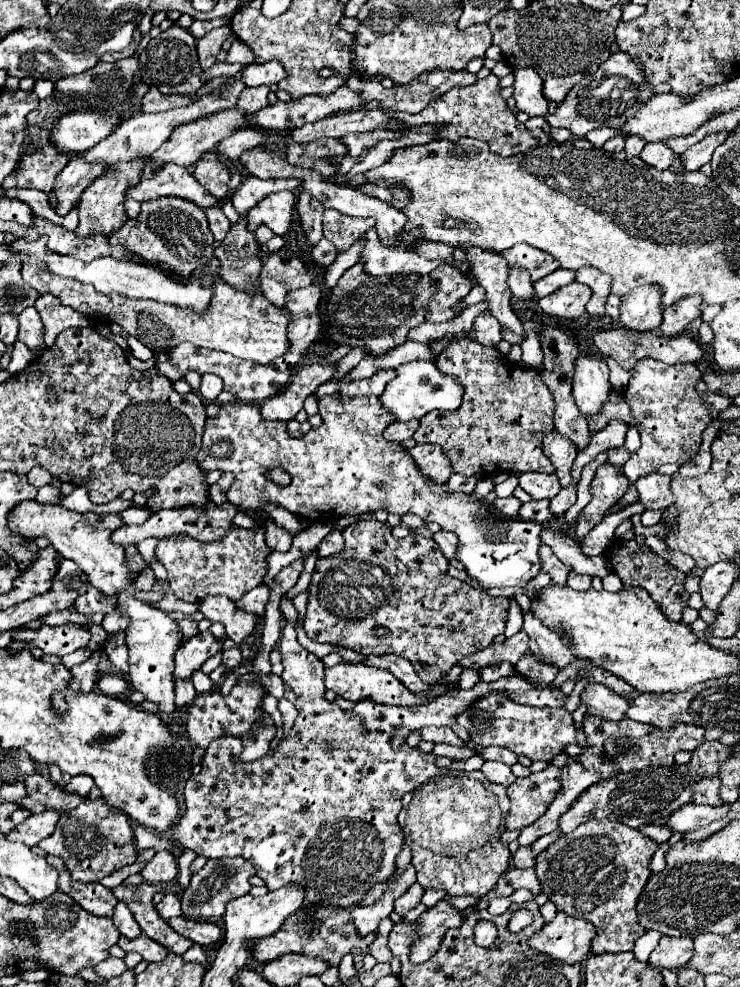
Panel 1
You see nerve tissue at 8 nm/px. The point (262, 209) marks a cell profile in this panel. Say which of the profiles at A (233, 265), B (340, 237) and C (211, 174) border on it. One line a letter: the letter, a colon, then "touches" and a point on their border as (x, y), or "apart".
A: touches (246, 226)
B: apart
C: apart

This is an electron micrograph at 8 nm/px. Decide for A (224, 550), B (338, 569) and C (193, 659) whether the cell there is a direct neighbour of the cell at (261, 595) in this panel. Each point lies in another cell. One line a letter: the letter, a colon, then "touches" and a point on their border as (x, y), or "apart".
A: touches (248, 590)
B: apart
C: apart

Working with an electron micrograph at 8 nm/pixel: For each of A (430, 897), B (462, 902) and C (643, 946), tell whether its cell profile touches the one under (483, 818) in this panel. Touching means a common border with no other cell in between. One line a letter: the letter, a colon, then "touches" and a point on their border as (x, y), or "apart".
A: touches (436, 888)
B: touches (462, 895)
C: apart

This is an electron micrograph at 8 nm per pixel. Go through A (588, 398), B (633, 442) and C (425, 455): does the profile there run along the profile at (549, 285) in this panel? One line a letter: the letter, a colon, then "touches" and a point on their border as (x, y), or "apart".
A: apart
B: apart
C: apart

